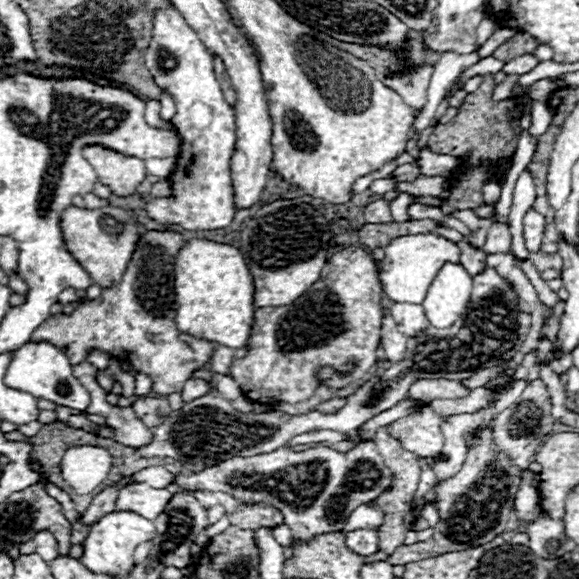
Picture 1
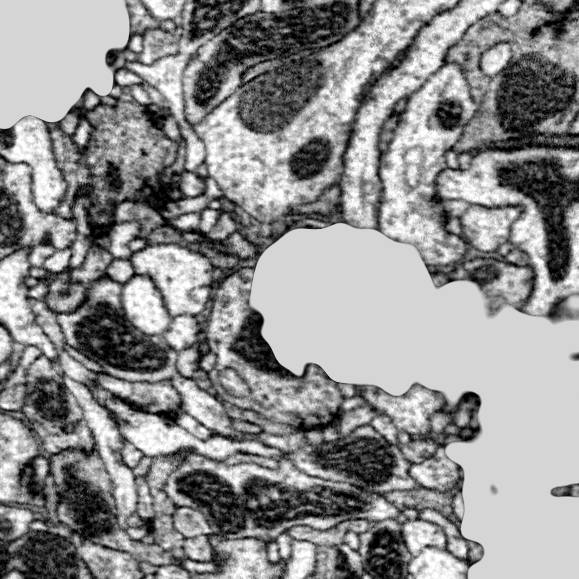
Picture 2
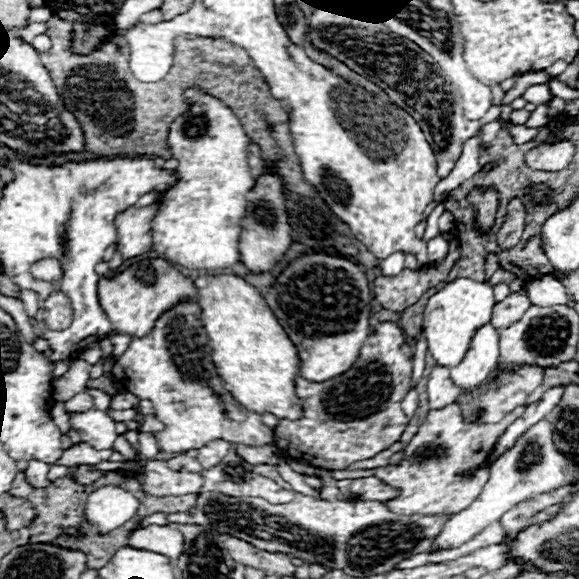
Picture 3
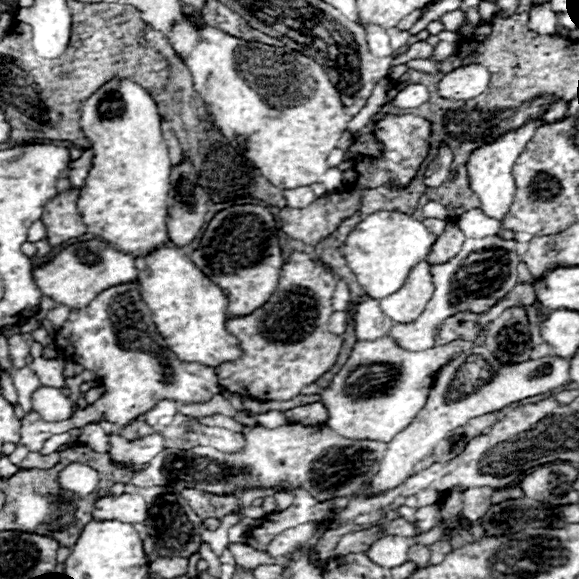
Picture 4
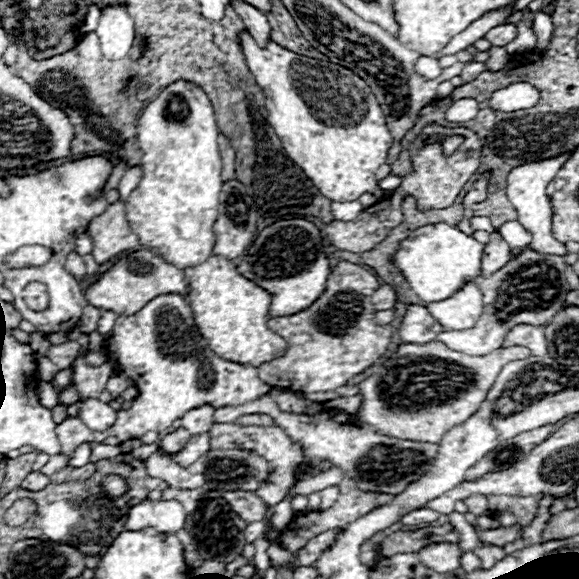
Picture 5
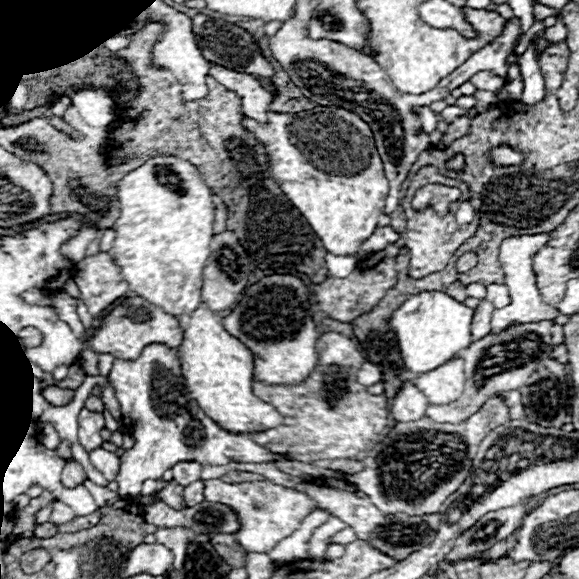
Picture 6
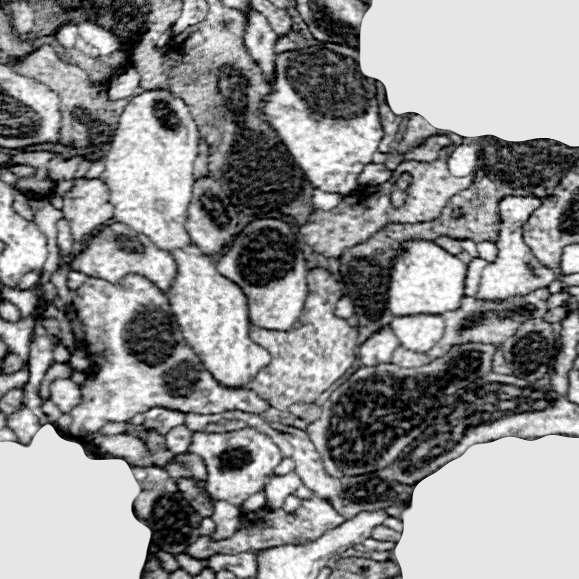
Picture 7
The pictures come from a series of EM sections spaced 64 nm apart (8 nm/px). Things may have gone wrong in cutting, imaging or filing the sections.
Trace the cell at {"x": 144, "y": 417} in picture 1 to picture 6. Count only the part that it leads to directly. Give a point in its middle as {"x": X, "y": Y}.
{"x": 172, "y": 494}

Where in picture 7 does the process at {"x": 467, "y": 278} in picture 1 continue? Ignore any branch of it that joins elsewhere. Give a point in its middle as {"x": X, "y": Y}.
{"x": 420, "y": 333}

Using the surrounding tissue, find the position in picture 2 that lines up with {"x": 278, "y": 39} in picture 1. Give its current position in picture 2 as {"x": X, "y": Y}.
{"x": 342, "y": 69}

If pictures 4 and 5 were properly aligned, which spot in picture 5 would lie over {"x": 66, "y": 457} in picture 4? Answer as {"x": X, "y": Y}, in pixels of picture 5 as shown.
{"x": 102, "y": 465}

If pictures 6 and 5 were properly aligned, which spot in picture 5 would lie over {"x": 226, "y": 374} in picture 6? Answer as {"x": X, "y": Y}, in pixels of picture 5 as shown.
{"x": 242, "y": 316}

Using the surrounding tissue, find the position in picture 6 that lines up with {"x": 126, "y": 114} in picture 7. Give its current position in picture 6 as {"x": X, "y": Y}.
{"x": 130, "y": 188}

